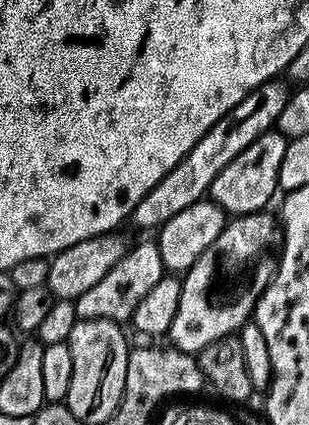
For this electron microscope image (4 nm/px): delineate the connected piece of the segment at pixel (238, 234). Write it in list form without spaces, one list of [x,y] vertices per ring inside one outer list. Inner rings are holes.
[[[268,212],[233,217],[218,236],[214,249],[202,252],[202,256],[198,256],[195,264],[186,271],[180,287],[178,310],[174,312],[174,320],[167,333],[175,349],[193,356],[199,355],[200,350],[214,344],[214,340],[235,335],[253,317],[258,290],[240,273],[254,269],[260,254],[271,248],[272,226],[274,230],[274,218]],[[216,254],[220,257],[222,269],[236,273],[232,278],[232,286],[216,286]]]

